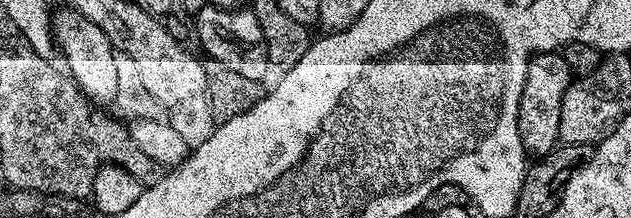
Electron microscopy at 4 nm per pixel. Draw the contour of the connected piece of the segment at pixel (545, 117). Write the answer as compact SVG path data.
M559 51L538 52L528 63L526 86L522 90L522 102L518 106L518 138L522 138L522 146L529 157L539 158L550 154L553 148L561 143L562 100L573 79L572 68L568 64L568 59Z

